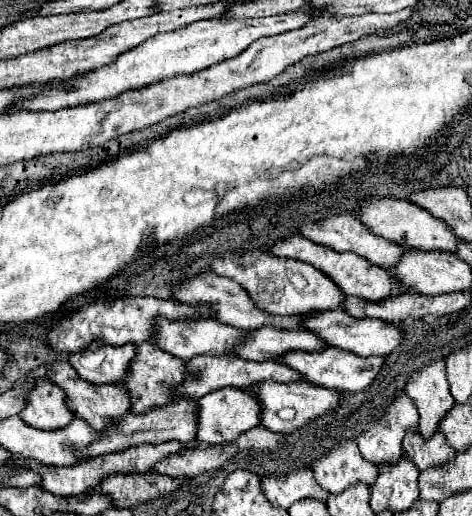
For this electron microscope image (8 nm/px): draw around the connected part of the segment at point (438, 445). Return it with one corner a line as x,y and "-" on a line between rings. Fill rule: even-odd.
407,431
403,437
403,451
415,461
415,465
423,471
425,467
441,465
449,459
453,459
455,449
447,445
447,439
435,431
433,437
425,439
417,431

